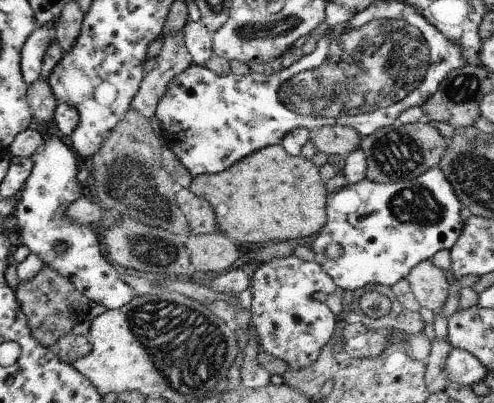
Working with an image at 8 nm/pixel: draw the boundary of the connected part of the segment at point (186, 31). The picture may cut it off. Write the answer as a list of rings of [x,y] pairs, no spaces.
[[[184,21],[182,27],[183,42],[190,53],[192,64],[204,66],[208,57],[213,53],[211,50],[211,34],[206,31],[204,24],[197,21]]]

